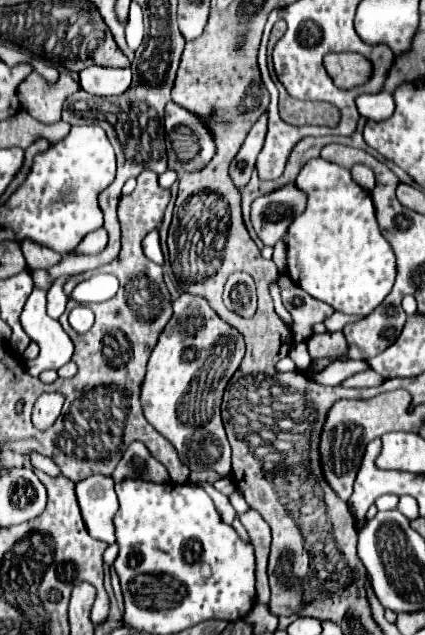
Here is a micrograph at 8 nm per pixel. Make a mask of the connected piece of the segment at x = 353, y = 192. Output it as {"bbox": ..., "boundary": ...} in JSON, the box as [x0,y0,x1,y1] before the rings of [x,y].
{"bbox":[285,157,397,314],"boundary":[[[321,157],[309,160],[295,182],[307,192],[309,204],[285,236],[291,280],[337,312],[371,314],[393,288],[397,258],[379,230],[370,192],[352,179],[350,170]]]}

